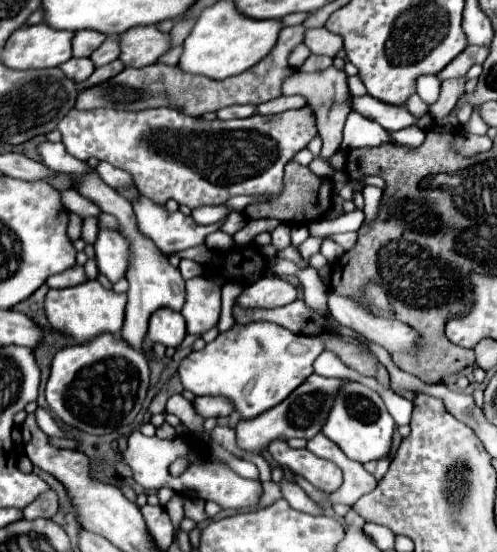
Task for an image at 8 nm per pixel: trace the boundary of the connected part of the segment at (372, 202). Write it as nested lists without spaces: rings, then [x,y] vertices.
[[[366,187],[362,191],[362,195],[364,195],[364,213],[366,213],[364,227],[368,227],[368,225],[372,225],[376,221],[380,197],[382,197],[382,189],[380,187]]]

